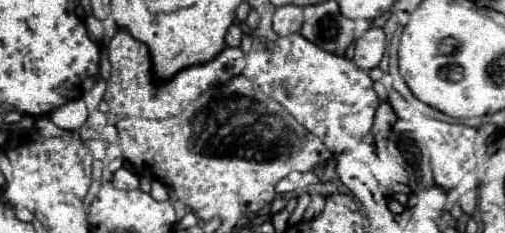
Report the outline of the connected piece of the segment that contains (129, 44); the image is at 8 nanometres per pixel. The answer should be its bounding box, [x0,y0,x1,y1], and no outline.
[104,32,246,118]

